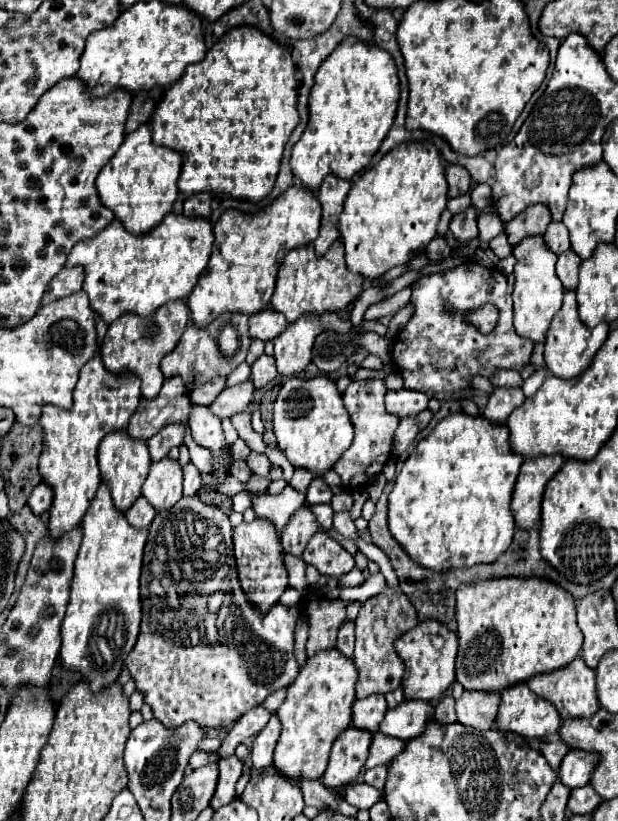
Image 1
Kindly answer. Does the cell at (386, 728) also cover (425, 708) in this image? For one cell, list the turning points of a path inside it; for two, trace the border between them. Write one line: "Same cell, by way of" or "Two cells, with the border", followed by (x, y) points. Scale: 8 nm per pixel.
Same cell, by way of (400, 712)

